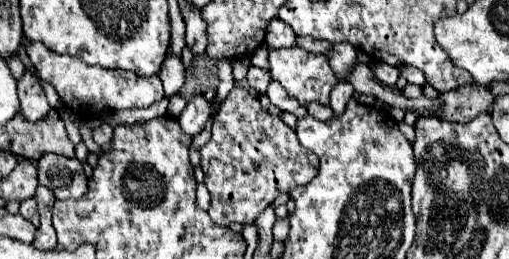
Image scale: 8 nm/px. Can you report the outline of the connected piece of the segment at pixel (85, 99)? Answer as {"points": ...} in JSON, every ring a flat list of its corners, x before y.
{"points":[[26,43,26,55,38,69,40,77,58,91,64,105,70,107,74,113,96,115,106,109,120,111,120,109,134,109,134,107,150,107,152,103,164,97,164,89,158,75,140,77,136,73,122,71,122,69,104,69,98,65,86,65,76,57,52,53,42,43]]}

